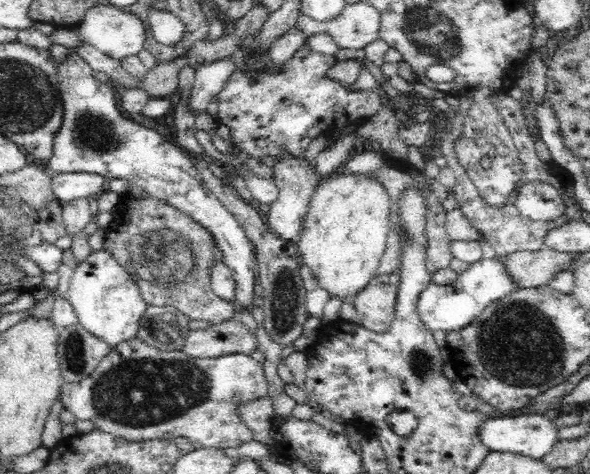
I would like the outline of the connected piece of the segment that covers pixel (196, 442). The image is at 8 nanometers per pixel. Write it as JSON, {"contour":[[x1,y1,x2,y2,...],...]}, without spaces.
{"contour":[[139,338,129,339,113,347,101,359,95,371,76,383,64,383,59,397,64,409,76,419,92,422,97,430,113,437,133,442,153,439,189,439,195,449,219,449,241,447,253,440,253,431,242,421,238,412,240,404,248,403,268,395,268,385,263,363,247,354,224,355,220,358,196,358,182,349,163,351,147,345]]}

